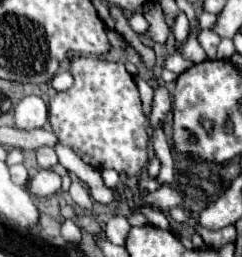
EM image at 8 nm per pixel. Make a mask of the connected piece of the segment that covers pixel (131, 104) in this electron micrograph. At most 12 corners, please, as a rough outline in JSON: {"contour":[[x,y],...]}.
{"contour":[[77,56],[49,102],[55,136],[95,170],[137,176],[147,122],[121,62]]}

